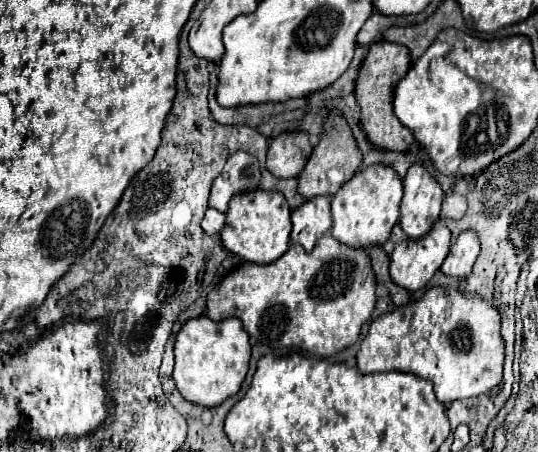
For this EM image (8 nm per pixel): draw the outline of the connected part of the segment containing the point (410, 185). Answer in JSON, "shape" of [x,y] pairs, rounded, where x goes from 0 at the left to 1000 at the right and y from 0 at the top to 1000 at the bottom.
{"shape":[[[768,363],[749,398],[749,442],[742,496],[749,513],[775,531],[790,522],[812,491],[820,469],[823,420],[816,403],[783,367]]]}

